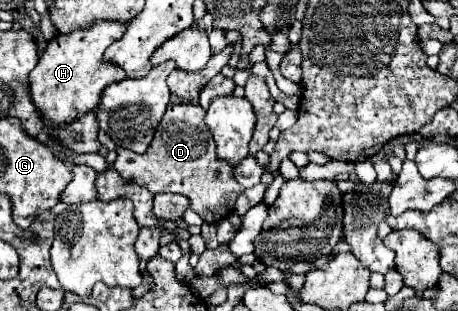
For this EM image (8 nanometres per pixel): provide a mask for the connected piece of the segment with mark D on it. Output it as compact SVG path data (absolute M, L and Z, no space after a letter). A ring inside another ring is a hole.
M169 104L161 124L157 126L155 138L147 154L139 156L127 148L117 148L117 160L113 168L133 184L147 188L151 194L173 192L189 198L191 208L205 222L219 222L233 212L237 196L243 192L243 186L233 178L233 168L221 164L215 158L215 144L205 128L205 110L195 104Z

